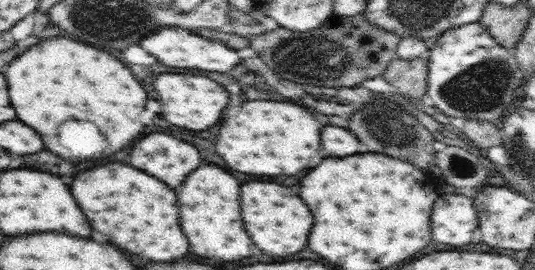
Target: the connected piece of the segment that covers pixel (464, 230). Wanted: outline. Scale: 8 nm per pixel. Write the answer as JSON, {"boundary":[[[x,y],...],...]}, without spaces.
{"boundary":[[[445,192],[437,198],[431,216],[433,238],[437,242],[465,246],[471,242],[471,238],[477,238],[473,236],[473,230],[479,226],[473,198],[461,196],[458,192]]]}

